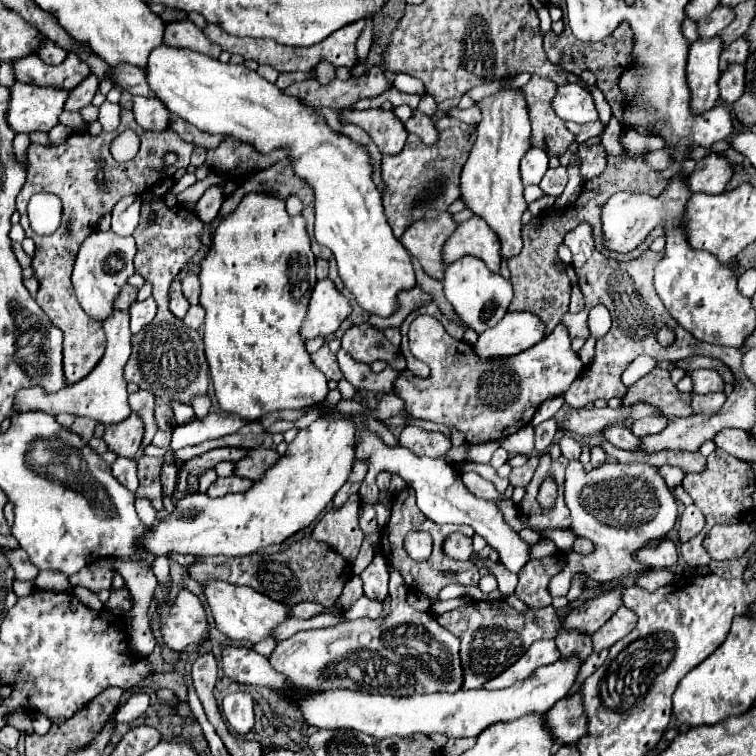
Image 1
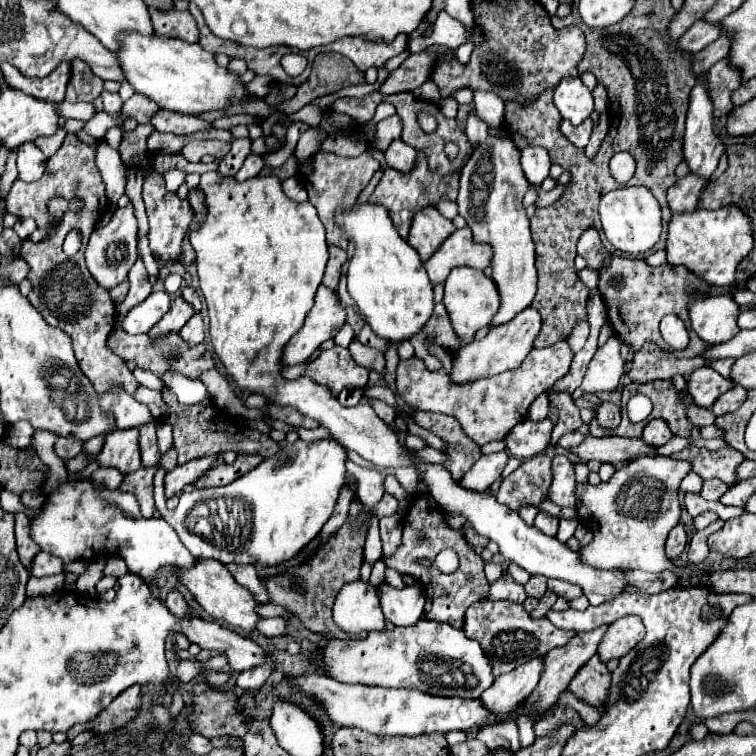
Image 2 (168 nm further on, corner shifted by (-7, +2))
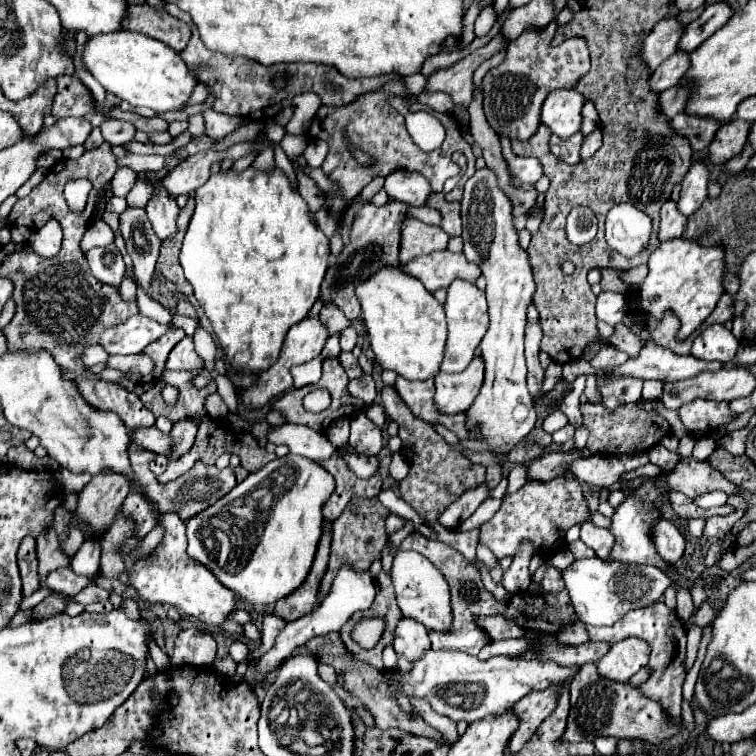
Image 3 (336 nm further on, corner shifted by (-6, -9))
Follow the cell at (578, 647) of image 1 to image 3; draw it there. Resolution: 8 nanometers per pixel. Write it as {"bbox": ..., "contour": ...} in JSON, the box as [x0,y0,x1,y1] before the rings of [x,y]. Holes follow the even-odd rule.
{"bbox":[564,663,682,743],"contour":[[[586,663],[580,667],[578,675],[570,681],[570,715],[564,731],[564,743],[594,741],[596,737],[616,737],[616,739],[644,739],[646,743],[662,743],[682,731],[682,719],[668,719],[660,703],[642,695],[638,685],[616,683],[604,679],[596,671],[596,663]]]}

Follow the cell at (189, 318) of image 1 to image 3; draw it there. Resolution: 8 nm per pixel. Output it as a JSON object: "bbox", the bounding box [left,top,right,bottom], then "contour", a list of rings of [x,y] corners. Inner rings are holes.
{"bbox":[166,337,204,371],"contour":[[[184,337],[168,355],[166,369],[170,371],[184,371],[184,369],[198,369],[204,367],[204,361],[194,351],[192,337]]]}

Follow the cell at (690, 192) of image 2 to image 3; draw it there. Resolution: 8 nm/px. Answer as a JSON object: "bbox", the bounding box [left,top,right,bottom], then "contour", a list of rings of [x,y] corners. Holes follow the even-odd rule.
{"bbox":[658,201,686,241],"contour":[[[666,201],[664,207],[660,209],[660,229],[658,229],[658,239],[668,241],[676,239],[682,235],[686,227],[686,217],[678,213],[678,207],[674,201]]]}

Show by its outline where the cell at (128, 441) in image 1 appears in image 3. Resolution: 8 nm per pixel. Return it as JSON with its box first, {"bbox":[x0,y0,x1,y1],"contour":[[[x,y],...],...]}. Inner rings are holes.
{"bbox":[76,473,130,537],"contour":[[[100,473],[92,477],[92,481],[78,495],[76,517],[86,523],[96,537],[102,537],[108,527],[112,527],[112,519],[120,511],[126,495],[130,491],[130,483],[120,473]]]}

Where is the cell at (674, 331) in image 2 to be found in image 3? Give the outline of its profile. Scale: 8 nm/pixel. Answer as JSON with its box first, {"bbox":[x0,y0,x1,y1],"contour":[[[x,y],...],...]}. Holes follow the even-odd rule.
{"bbox":[636,239,724,339],"contour":[[[672,239],[658,245],[648,259],[648,275],[636,289],[636,311],[648,311],[652,317],[662,319],[664,311],[672,311],[682,327],[678,337],[686,339],[696,331],[704,319],[714,311],[718,299],[724,293],[724,251],[720,247],[702,247],[692,239]]]}

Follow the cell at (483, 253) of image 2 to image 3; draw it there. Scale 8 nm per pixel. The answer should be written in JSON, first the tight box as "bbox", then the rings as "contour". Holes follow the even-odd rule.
{"bbox":[400,249,482,293],"contour":[[[448,249],[430,255],[420,255],[402,265],[400,269],[420,279],[430,293],[434,293],[440,287],[446,289],[454,279],[476,283],[476,279],[482,275],[480,269],[474,263],[470,263],[462,253],[450,253]]]}

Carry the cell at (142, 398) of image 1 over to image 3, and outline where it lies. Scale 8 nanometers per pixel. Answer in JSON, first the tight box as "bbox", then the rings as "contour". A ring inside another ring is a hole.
{"bbox":[130,445,248,521],"contour":[[[136,445],[130,447],[130,463],[134,469],[134,479],[138,479],[138,485],[146,491],[146,495],[150,495],[158,503],[160,511],[176,513],[182,521],[196,517],[198,511],[208,509],[212,503],[222,499],[234,485],[238,485],[240,481],[244,481],[248,477],[248,471],[244,467],[226,467],[226,469],[218,471],[218,467],[214,467],[214,465],[196,463],[196,467],[192,469],[190,475],[182,475],[182,477],[170,481],[168,485],[162,485],[156,481],[155,475],[152,475],[152,471],[149,469],[149,464],[155,456],[155,453],[144,451]]]}

